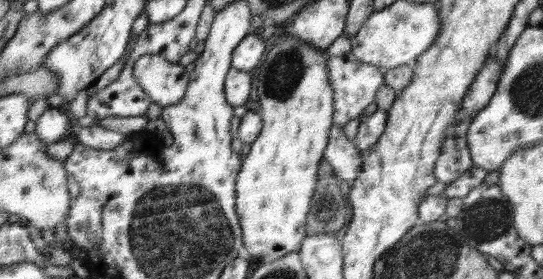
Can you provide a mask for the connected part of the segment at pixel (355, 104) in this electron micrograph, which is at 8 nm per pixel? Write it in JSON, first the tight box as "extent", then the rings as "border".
{"extent":[324,52,385,128],"border":[[[328,52],[324,53],[328,60],[329,84],[333,86],[333,98],[336,100],[335,123],[344,128],[347,122],[359,118],[371,103],[376,102],[380,87],[385,83],[384,72],[376,65],[357,60],[350,53],[341,57],[330,57]]]}

